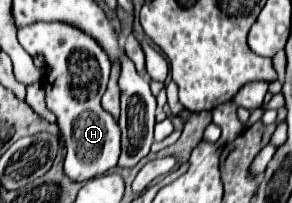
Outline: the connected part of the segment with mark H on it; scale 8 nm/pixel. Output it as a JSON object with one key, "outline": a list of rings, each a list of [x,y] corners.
{"outline":[[[36,23],[36,25],[24,27],[18,31],[18,41],[30,55],[42,55],[48,67],[48,73],[44,77],[46,107],[56,115],[58,119],[56,123],[66,143],[68,153],[64,161],[64,175],[70,181],[90,181],[92,177],[104,175],[106,171],[116,167],[116,161],[120,155],[120,127],[112,119],[112,115],[100,107],[100,97],[106,91],[110,67],[112,67],[108,55],[100,49],[100,45],[92,37],[84,35],[80,29],[66,23]]]}

